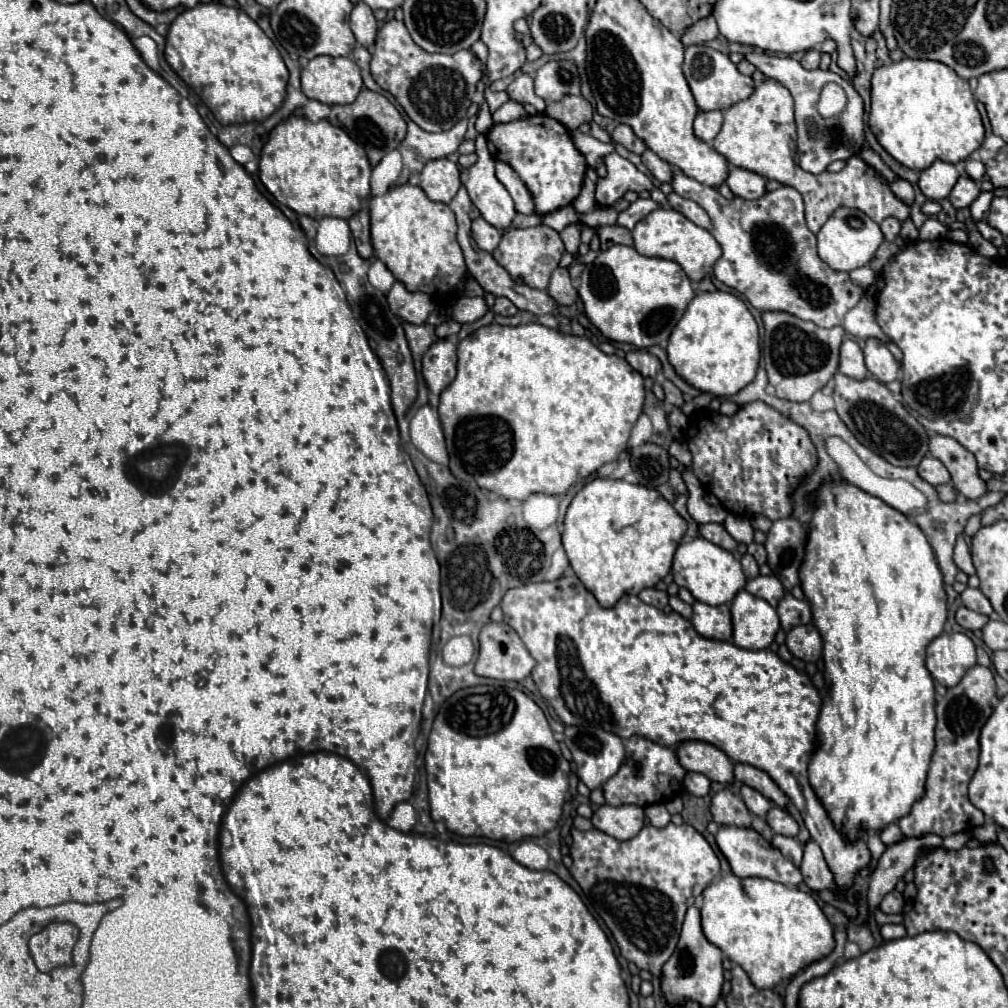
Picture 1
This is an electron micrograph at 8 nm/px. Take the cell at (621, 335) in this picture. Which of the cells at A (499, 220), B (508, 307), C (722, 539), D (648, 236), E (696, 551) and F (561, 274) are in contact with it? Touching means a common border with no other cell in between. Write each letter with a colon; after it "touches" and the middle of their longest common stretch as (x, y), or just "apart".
A: apart
B: apart
C: apart
D: touches (668, 259)
E: apart
F: touches (577, 293)

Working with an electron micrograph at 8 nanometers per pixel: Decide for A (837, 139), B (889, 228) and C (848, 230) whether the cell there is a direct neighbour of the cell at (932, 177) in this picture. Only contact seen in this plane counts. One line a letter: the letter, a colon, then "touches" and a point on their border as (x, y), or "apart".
A: apart
B: apart
C: apart

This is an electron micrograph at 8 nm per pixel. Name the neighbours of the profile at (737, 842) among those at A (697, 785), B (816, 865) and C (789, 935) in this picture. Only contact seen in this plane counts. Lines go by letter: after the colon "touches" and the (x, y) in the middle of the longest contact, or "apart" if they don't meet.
A: apart
B: touches (801, 875)
C: touches (766, 878)

